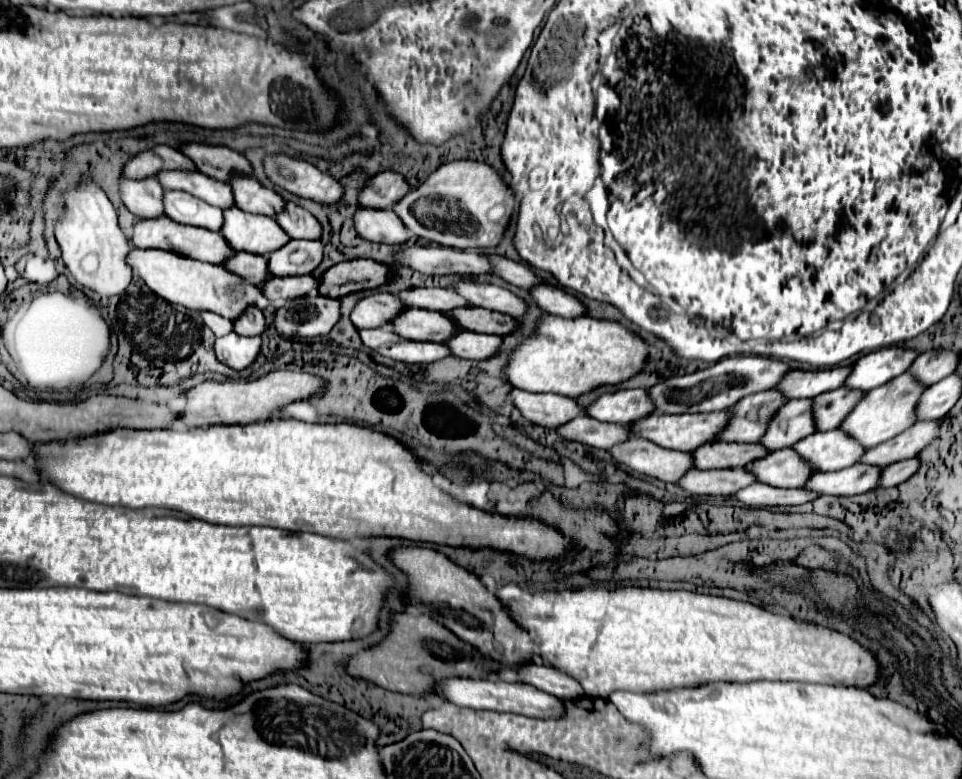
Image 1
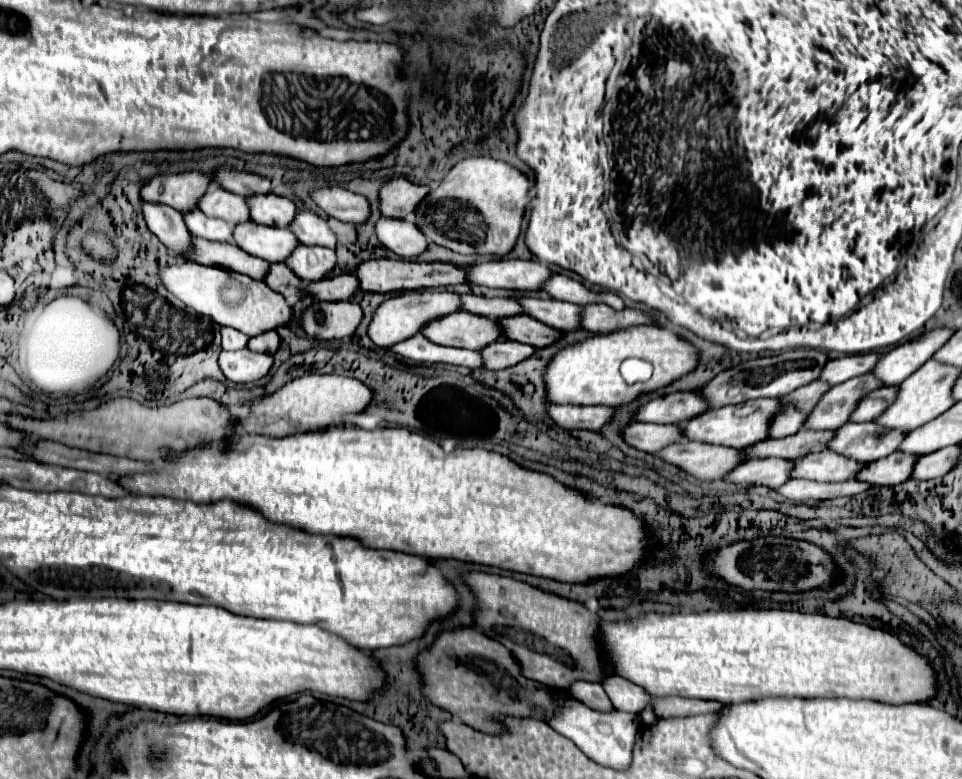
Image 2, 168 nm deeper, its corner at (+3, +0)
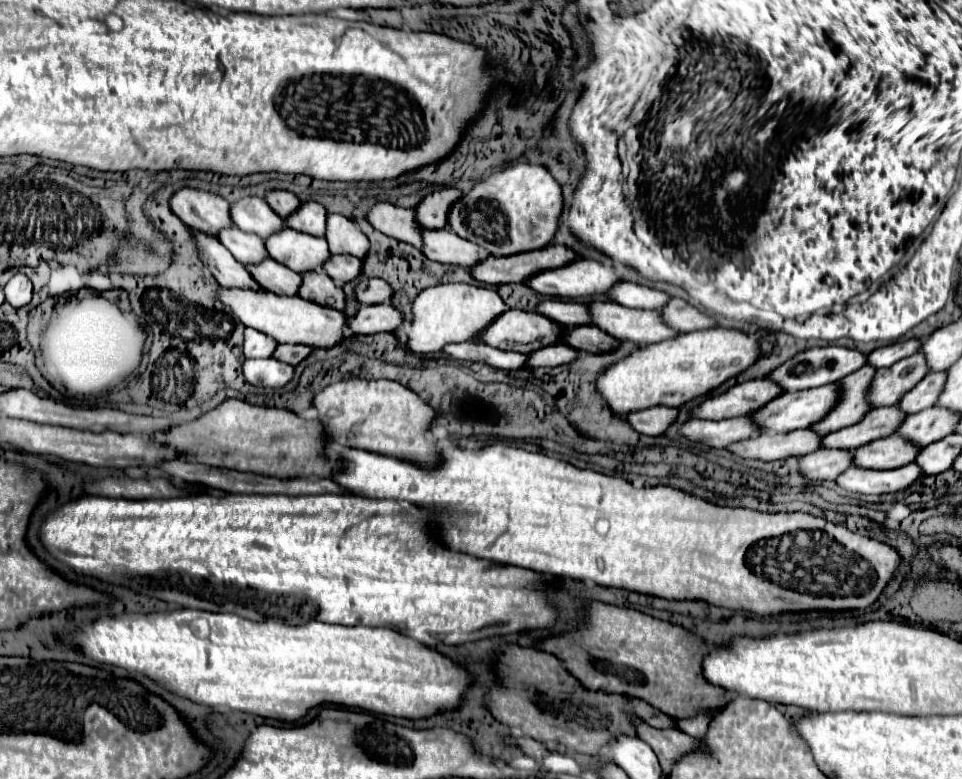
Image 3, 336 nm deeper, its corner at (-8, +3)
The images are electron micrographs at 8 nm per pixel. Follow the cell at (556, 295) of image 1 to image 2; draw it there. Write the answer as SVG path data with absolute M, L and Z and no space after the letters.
M586 305L584 317L582 317L584 329L592 333L612 333L634 325L658 325L650 315L626 307L624 311L612 311L608 305Z

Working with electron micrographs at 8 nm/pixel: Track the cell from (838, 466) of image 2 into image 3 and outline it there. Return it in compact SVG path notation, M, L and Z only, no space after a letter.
M887 436L873 440L855 448L855 468L871 468L871 470L893 470L905 464L911 464L921 448L907 444L899 436Z

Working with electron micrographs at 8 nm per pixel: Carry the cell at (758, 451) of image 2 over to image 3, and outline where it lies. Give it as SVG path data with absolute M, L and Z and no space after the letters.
M897 406L873 408L869 410L857 424L841 428L837 432L829 432L821 438L821 448L843 448L853 450L859 444L867 444L877 438L891 436L905 414Z

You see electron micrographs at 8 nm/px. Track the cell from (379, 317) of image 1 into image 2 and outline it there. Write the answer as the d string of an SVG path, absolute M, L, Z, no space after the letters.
M408 291L404 295L398 295L398 297L392 297L388 301L384 301L378 311L374 313L370 325L368 325L368 337L382 349L388 349L388 347L394 347L396 343L402 343L410 337L416 337L422 333L422 329L434 321L434 319L440 319L440 317L446 317L450 313L456 313L456 311L462 311L460 309L462 303L460 303L460 295L458 293L450 293L450 291Z

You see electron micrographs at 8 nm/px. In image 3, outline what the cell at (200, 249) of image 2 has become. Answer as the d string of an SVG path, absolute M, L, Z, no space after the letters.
M267 258L261 260L259 264L245 264L247 272L255 278L255 282L261 288L269 288L275 294L287 294L287 296L295 296L297 288L301 284L301 276L297 272L291 272L287 266Z

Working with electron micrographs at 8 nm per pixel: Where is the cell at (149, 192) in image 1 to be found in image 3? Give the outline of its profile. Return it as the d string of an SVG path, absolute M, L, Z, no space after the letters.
M187 228L189 236L197 240L199 260L211 270L215 280L225 288L259 288L259 284L247 274L247 270L231 256L231 252L215 238L205 232Z

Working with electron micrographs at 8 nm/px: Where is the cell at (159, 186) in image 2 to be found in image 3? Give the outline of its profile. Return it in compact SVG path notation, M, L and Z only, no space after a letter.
M181 188L171 196L169 204L175 216L179 216L179 220L211 236L217 236L221 228L233 224L229 218L229 202L215 192Z

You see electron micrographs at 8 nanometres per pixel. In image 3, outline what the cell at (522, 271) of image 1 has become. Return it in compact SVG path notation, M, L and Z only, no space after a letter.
M631 282L613 284L613 288L609 288L605 296L611 302L617 302L627 308L649 308L649 310L663 308L669 300L669 296L661 290L653 290L653 288L631 284Z

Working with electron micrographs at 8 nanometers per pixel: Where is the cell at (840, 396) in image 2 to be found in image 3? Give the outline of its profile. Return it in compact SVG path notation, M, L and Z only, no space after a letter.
M913 354L895 362L891 368L879 368L867 390L867 402L871 408L893 406L901 396L911 390L927 374L923 354Z

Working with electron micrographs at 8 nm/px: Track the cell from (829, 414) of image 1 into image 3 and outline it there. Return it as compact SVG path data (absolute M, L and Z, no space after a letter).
M929 372L915 390L909 390L903 394L903 400L897 404L901 412L913 414L919 410L925 410L927 406L933 406L937 396L941 394L945 384L945 372Z

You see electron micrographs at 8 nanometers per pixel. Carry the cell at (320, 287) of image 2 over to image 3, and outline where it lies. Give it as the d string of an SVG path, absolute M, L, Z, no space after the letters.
M363 278L355 286L355 298L359 304L383 304L391 300L393 290L387 286L385 280L379 278Z

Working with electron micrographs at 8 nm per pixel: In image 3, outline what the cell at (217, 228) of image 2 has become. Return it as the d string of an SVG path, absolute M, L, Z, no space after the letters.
M235 226L223 228L223 232L219 232L219 242L241 264L257 264L263 258L267 258L267 250L265 250L263 238L253 236L251 232L243 232L243 230L235 228Z

